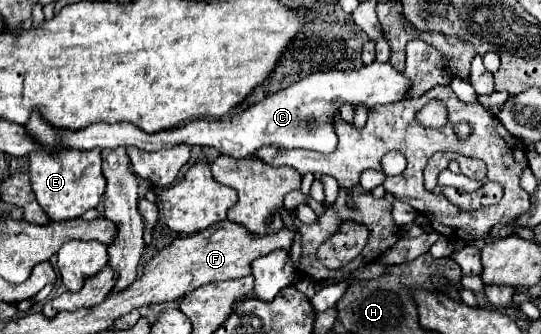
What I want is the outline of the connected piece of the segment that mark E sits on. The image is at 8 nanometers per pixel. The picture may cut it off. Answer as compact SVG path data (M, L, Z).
M72 150L60 152L60 156L48 156L48 152L32 152L28 172L38 204L54 222L72 220L82 216L86 210L96 208L106 190L100 150Z

